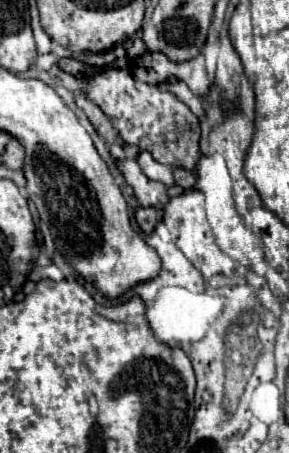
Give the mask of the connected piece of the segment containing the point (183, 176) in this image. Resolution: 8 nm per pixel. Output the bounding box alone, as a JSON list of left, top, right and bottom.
[174,169,196,191]

